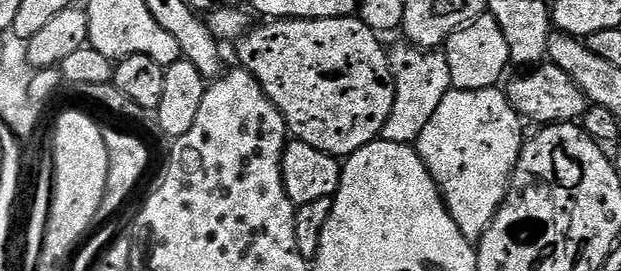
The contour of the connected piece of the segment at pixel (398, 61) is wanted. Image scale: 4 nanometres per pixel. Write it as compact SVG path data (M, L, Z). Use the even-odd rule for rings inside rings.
M401 41L396 48L388 51L388 64L392 66L392 79L396 83L396 93L394 109L381 131L381 138L387 140L388 143L412 145L415 144L422 130L426 129L430 118L434 117L434 112L441 105L442 98L446 97L448 91L453 90L450 65L446 61L443 50L413 47L407 41Z

